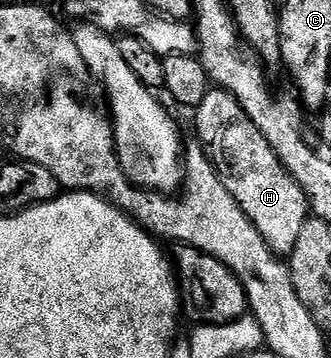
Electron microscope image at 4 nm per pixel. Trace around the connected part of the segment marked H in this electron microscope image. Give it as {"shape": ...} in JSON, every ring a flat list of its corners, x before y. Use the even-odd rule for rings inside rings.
{"shape":[[220,88,210,89,209,94,195,108,197,114,197,138,209,156,217,175,223,180,227,192,235,196,235,204,255,224,259,236,278,256,293,253,303,224,311,217,309,197,293,179,291,172,281,162,277,154,267,144,267,136,255,128,255,124,243,112,237,98]]}

